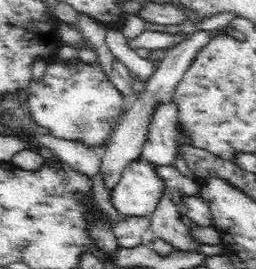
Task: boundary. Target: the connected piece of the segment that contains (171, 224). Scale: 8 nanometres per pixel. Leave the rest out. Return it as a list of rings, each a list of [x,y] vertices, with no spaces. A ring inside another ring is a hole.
[[[165,187],[161,201],[157,201],[153,213],[147,215],[150,220],[151,236],[163,239],[179,251],[201,251],[201,243],[190,233],[179,208],[171,200],[171,189]]]

